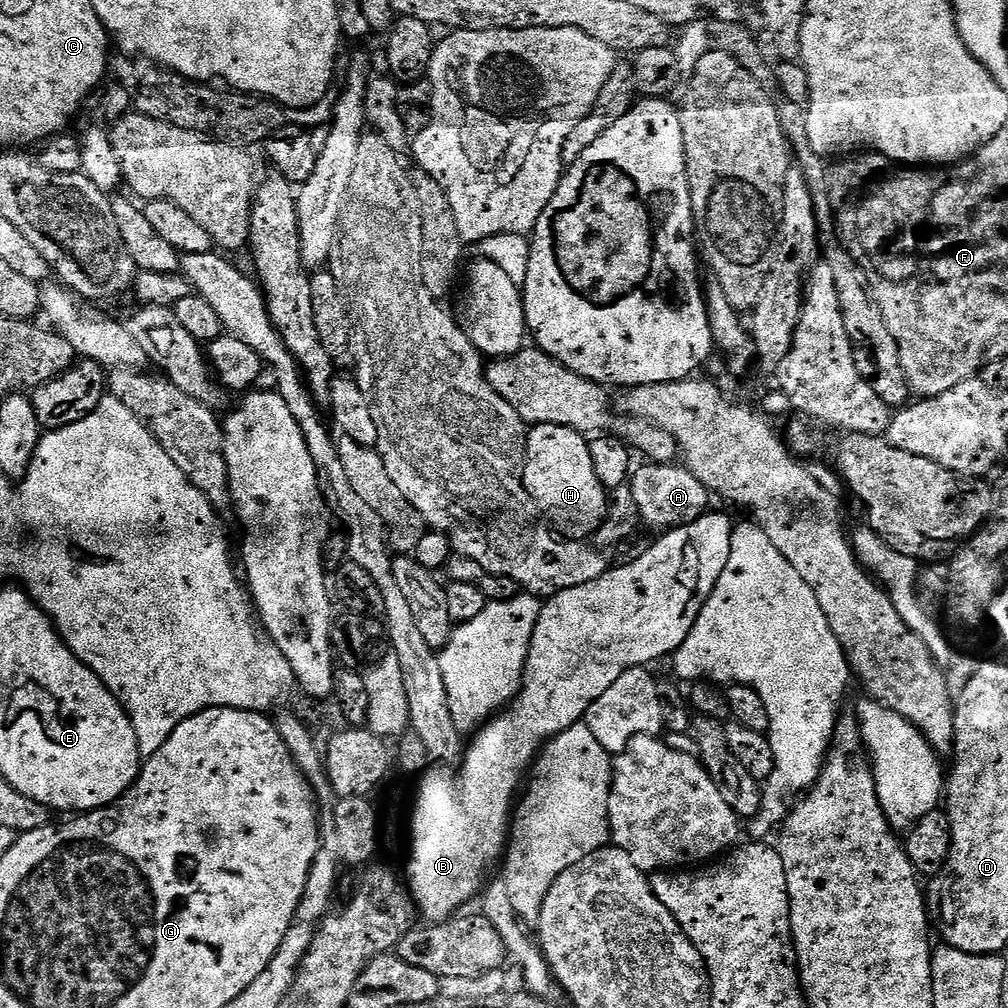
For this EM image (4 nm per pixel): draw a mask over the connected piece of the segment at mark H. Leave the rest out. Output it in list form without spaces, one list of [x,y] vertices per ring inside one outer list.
[[[553,424],[535,425],[524,446],[524,489],[561,537],[581,542],[595,537],[608,515],[609,493],[594,474],[588,446],[581,433]]]

